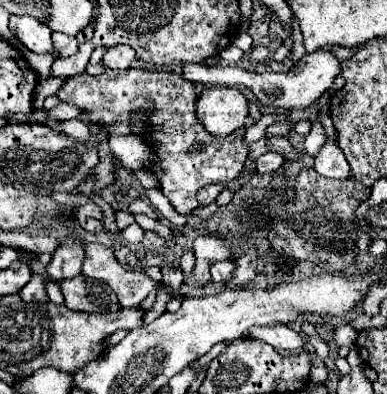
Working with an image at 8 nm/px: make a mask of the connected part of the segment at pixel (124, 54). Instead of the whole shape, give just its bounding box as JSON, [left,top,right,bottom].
[102,45,136,69]

